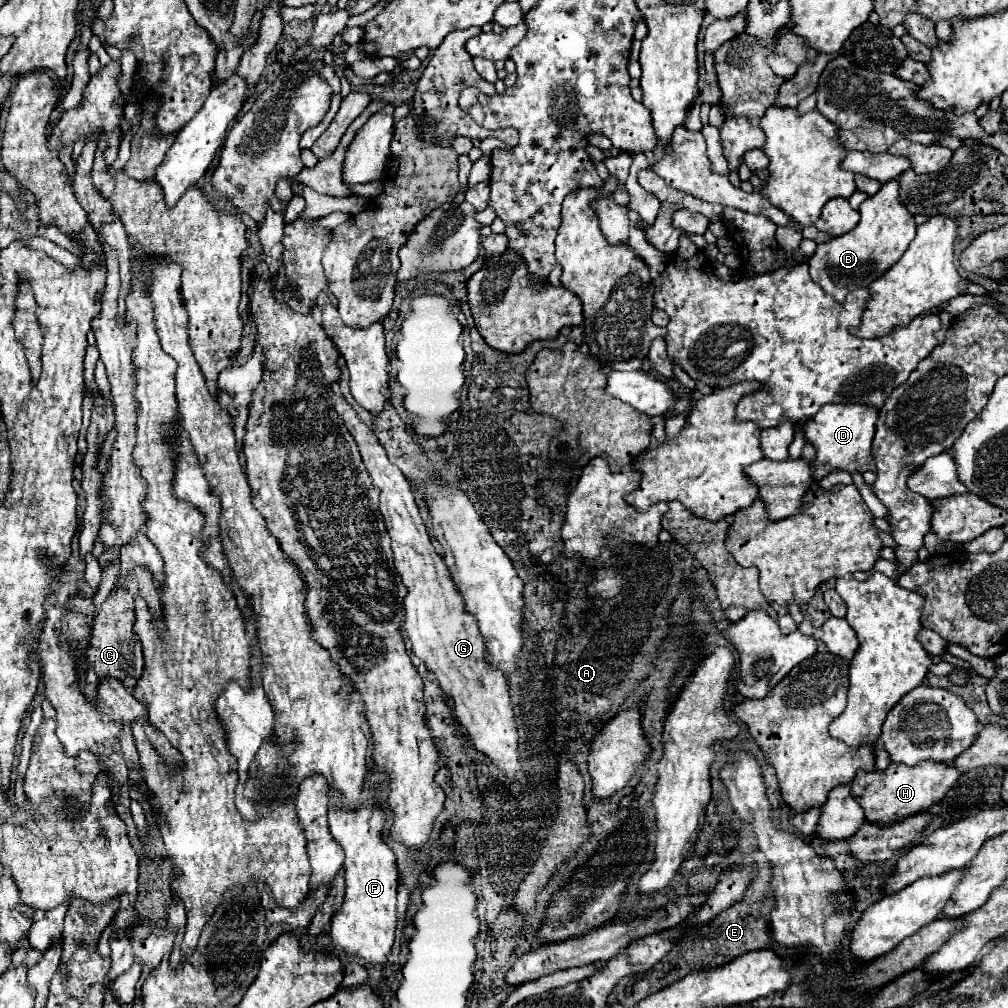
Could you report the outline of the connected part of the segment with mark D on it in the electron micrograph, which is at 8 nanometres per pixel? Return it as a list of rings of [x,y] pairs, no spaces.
[[[824,405],[812,419],[806,419],[802,431],[804,439],[816,449],[812,461],[812,477],[820,481],[832,469],[844,469],[848,473],[876,471],[872,457],[872,437],[878,411],[868,405]]]

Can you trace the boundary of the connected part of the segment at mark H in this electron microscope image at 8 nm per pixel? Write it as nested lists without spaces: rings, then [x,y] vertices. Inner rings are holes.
[[[890,763],[886,771],[872,771],[872,773],[856,773],[856,779],[852,781],[852,797],[860,803],[864,809],[866,821],[874,825],[892,825],[896,821],[902,821],[906,817],[912,817],[916,813],[926,811],[934,803],[938,803],[948,789],[958,781],[960,773],[952,765],[936,765],[932,763],[920,763],[914,767],[896,765]]]

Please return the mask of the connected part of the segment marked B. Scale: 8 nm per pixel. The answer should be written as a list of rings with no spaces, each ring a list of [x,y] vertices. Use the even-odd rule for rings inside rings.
[[[896,179],[882,185],[882,189],[868,197],[860,205],[860,223],[828,243],[820,243],[814,255],[806,261],[810,267],[810,277],[816,285],[820,285],[834,301],[844,303],[846,295],[852,289],[868,287],[874,279],[884,275],[908,249],[912,239],[916,237],[914,217],[900,205],[898,201],[898,185]]]

